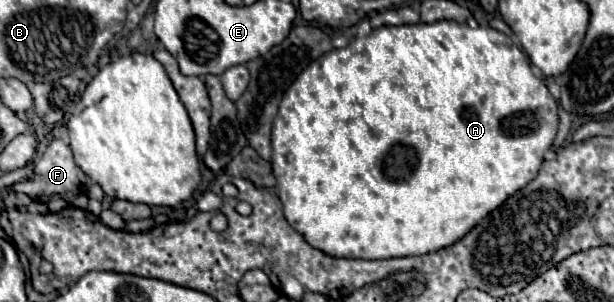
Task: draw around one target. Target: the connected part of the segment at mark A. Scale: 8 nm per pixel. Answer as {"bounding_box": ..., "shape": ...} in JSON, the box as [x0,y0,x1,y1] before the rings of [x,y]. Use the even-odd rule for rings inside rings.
{"bounding_box":[272,20,558,260],"shape":[[[440,20],[434,24],[412,24],[412,26],[382,26],[372,30],[368,36],[364,38],[356,38],[354,42],[350,42],[346,48],[340,50],[332,50],[328,54],[324,54],[320,60],[314,60],[296,80],[294,84],[286,90],[284,100],[280,102],[280,110],[274,118],[274,126],[272,126],[272,172],[276,176],[275,193],[282,200],[282,208],[284,208],[284,216],[290,222],[292,228],[296,228],[310,246],[330,254],[330,256],[338,256],[338,258],[366,258],[366,260],[378,260],[378,258],[400,258],[400,256],[420,256],[420,254],[428,254],[434,250],[440,250],[442,246],[452,246],[454,242],[458,242],[458,238],[464,238],[486,214],[490,214],[492,210],[496,210],[506,198],[510,198],[510,194],[516,194],[522,186],[526,186],[530,180],[536,178],[538,170],[544,161],[544,152],[552,146],[554,136],[558,130],[558,104],[552,98],[552,94],[548,92],[548,88],[542,84],[542,80],[532,72],[528,60],[524,58],[524,54],[512,44],[512,40],[494,30],[494,28],[470,28],[468,24],[458,24],[458,22],[448,22],[448,20]]]}

